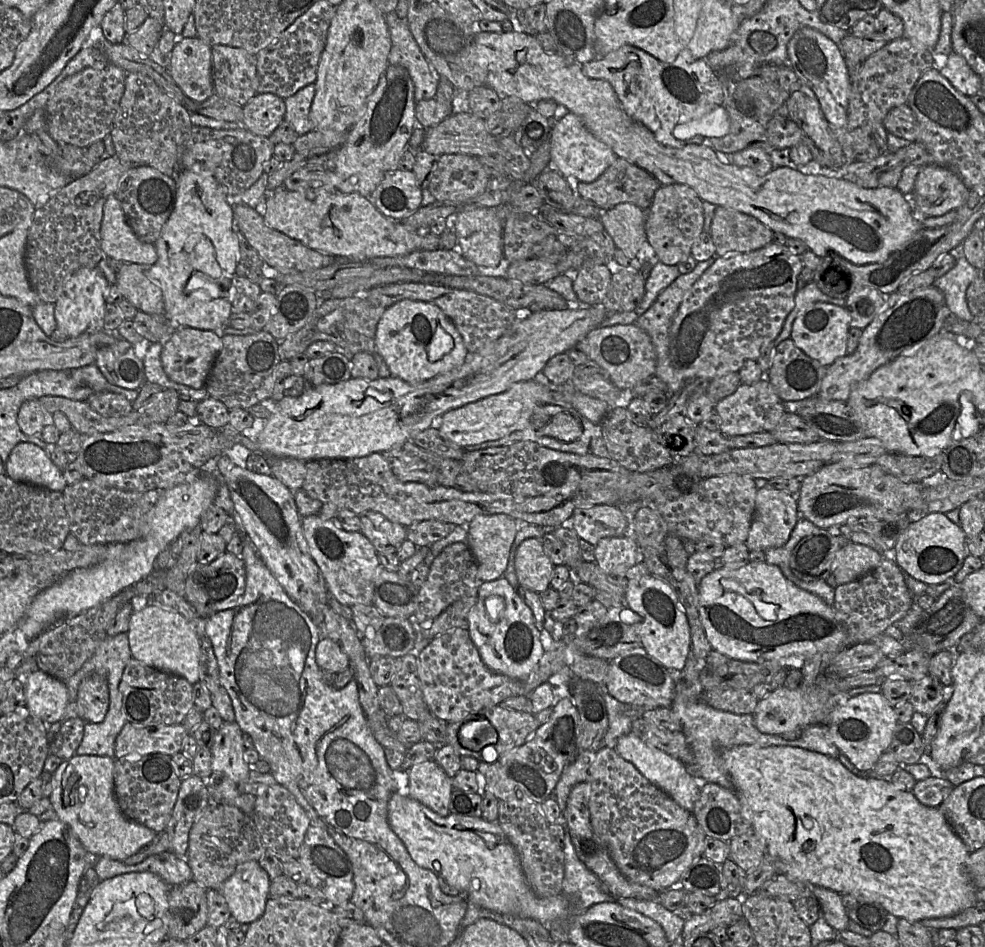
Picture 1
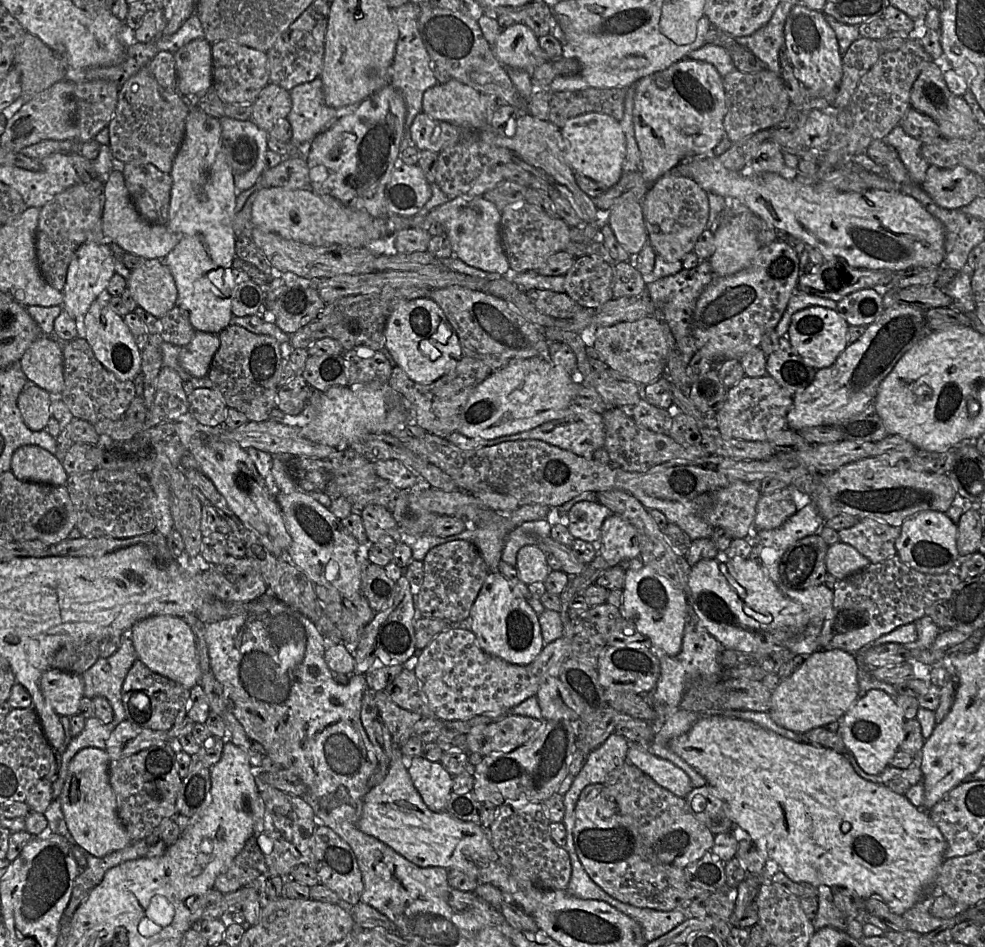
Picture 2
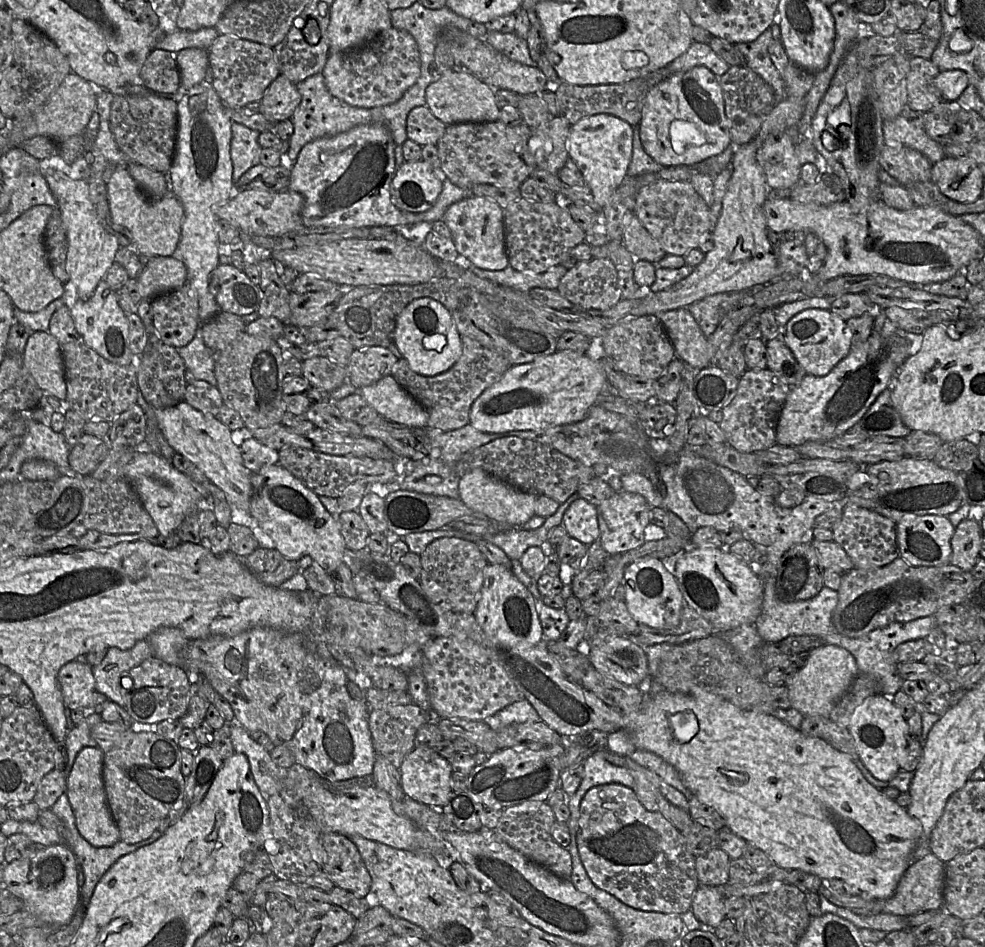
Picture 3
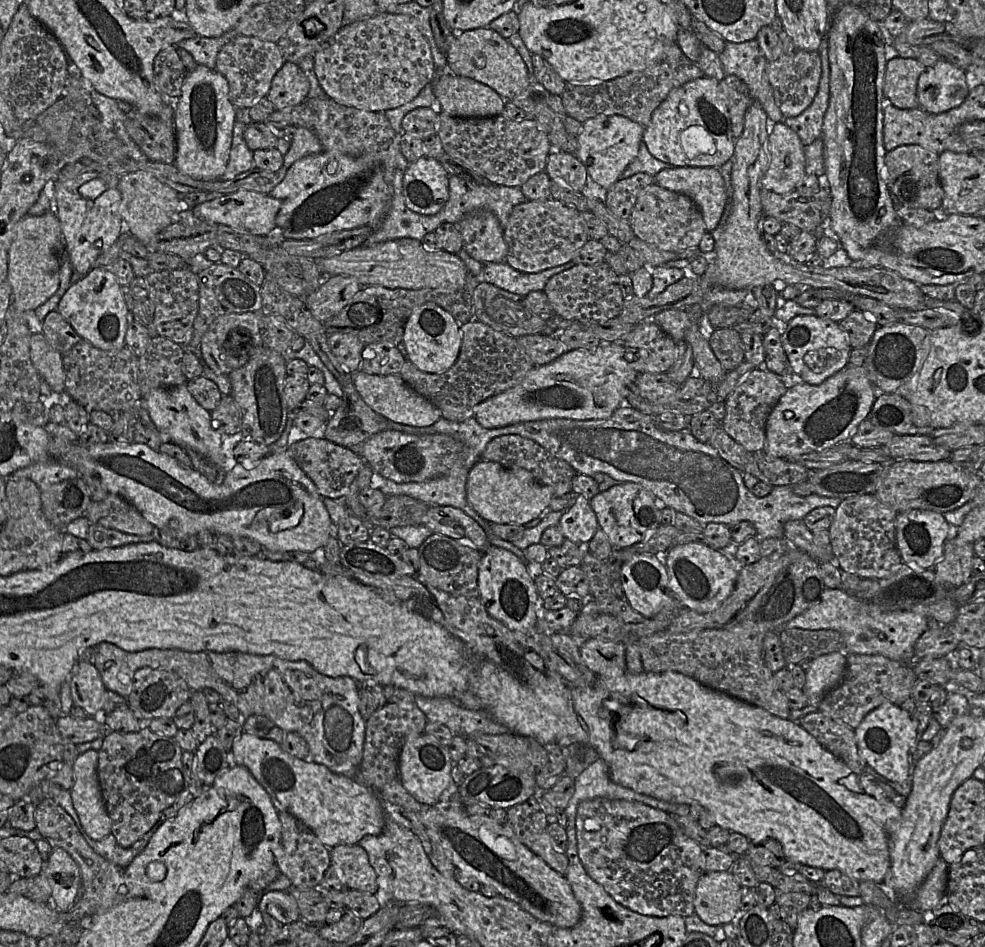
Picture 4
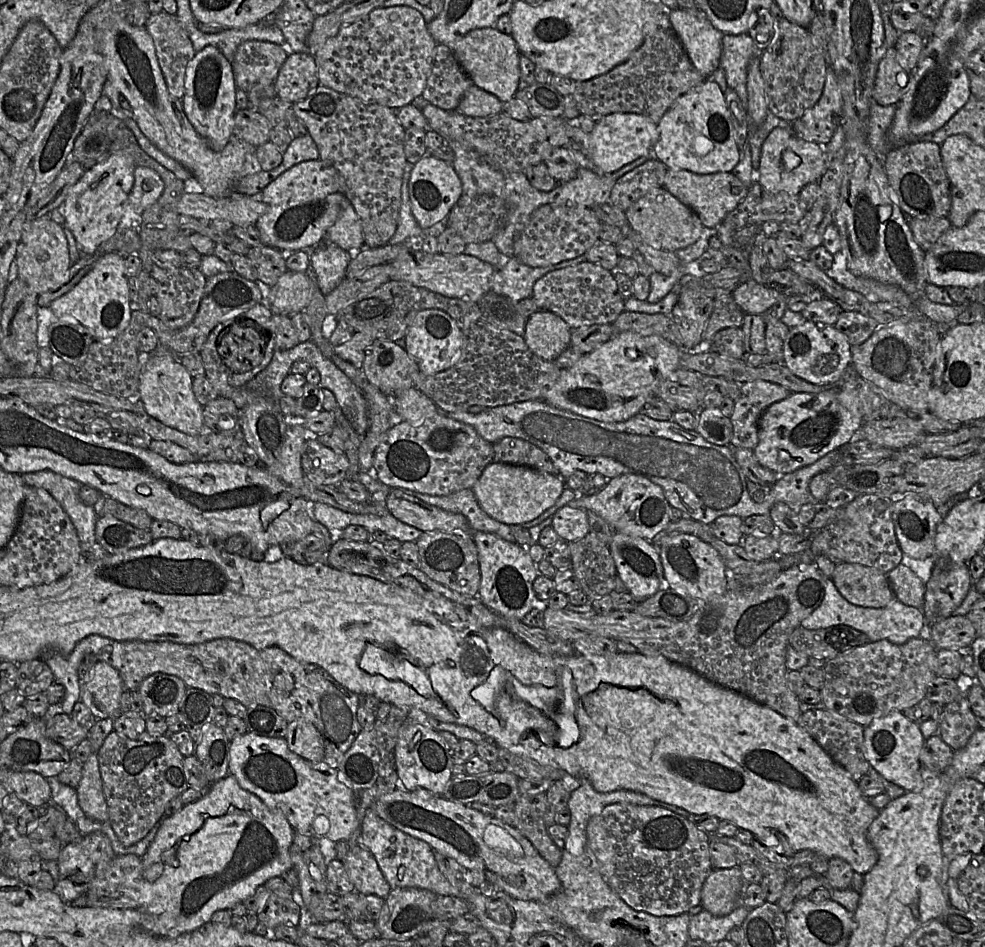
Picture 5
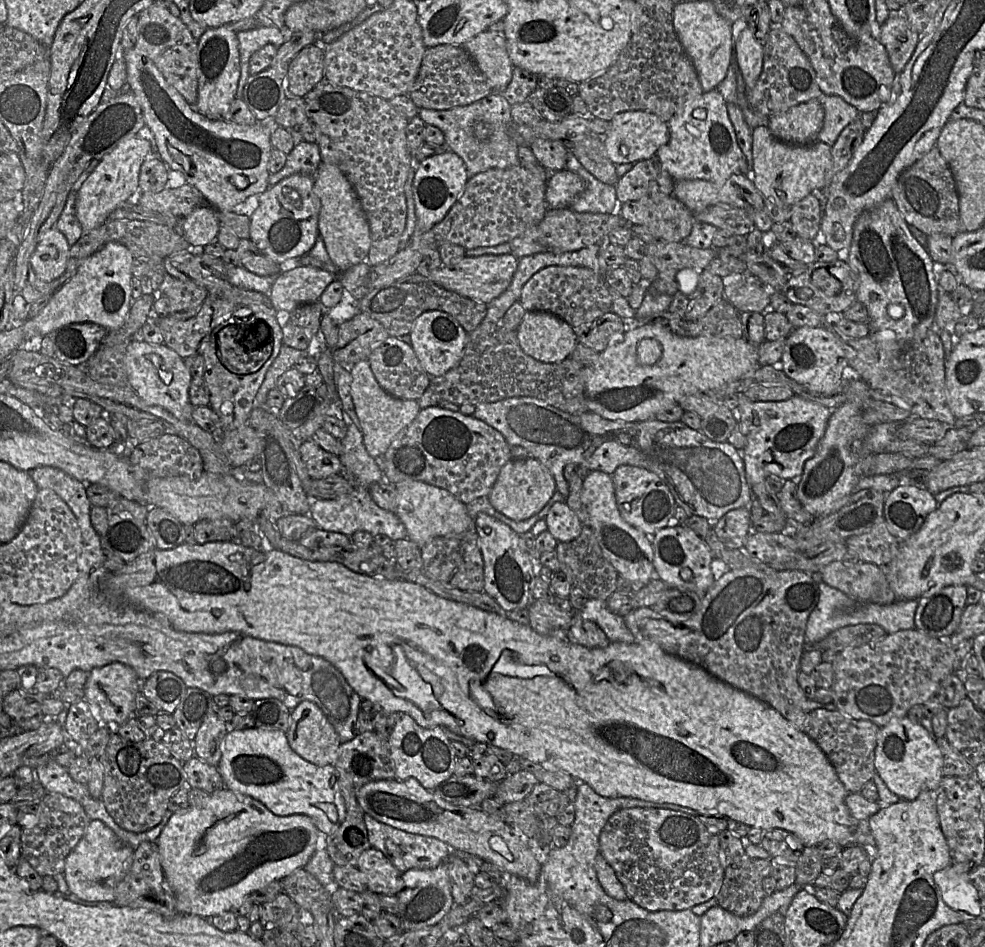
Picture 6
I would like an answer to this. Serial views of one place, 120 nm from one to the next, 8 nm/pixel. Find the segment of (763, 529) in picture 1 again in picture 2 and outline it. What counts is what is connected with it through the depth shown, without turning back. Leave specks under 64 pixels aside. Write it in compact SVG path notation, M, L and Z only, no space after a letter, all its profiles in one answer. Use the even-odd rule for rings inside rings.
M790 488L761 495L756 507L754 530L778 528L796 511L796 505L790 494Z

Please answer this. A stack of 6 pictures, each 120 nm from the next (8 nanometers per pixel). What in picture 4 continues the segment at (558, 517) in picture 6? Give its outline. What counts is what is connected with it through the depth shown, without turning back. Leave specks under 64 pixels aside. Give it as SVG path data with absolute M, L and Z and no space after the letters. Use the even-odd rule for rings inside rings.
M583 495L574 497L574 504L562 515L558 527L566 539L589 543L599 528L590 500Z

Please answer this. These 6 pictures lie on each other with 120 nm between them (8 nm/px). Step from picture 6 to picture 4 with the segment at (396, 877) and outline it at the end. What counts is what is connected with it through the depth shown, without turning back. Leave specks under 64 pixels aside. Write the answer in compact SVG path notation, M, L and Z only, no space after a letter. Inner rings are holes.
M358 844L336 845L329 849L332 866L345 889L376 894L377 874L366 851Z

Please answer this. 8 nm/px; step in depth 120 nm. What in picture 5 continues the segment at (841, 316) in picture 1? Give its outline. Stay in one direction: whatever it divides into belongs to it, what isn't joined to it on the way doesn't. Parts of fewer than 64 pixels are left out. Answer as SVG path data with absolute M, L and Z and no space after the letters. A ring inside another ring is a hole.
M811 321L790 328L783 345L783 362L795 376L815 385L833 384L851 364L851 345L833 325Z

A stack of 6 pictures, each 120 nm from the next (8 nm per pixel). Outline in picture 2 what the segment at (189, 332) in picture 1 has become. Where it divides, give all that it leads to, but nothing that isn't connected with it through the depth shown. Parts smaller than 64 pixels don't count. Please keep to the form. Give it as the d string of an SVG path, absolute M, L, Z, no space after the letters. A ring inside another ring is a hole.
M196 330L191 342L181 349L180 365L194 377L208 376L212 360L219 346L218 334Z

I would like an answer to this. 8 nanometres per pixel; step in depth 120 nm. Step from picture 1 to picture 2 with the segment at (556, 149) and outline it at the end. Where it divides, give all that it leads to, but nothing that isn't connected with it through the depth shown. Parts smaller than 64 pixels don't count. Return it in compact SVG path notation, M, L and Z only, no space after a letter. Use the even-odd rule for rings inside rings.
M585 113L566 121L561 128L565 143L565 160L571 169L593 181L611 188L623 175L626 157L626 138L620 122L603 113Z

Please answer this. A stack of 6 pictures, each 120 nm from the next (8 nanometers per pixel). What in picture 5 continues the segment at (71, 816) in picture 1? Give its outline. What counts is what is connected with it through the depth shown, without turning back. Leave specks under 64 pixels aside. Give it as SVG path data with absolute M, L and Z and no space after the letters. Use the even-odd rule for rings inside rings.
M92 753L83 763L82 777L76 791L78 804L88 818L98 822L109 820L97 753Z

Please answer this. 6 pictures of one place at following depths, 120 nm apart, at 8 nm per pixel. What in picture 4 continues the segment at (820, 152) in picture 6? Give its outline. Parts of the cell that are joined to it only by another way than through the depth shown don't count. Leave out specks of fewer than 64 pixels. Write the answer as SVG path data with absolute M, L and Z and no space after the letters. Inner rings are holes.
M776 123L771 128L768 147L770 161L762 187L778 194L795 190L806 175L804 145L799 136L785 123Z

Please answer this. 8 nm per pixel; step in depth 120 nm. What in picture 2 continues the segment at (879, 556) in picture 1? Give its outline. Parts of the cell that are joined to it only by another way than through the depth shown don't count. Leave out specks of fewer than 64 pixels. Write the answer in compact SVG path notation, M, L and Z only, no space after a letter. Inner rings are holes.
M842 542L828 547L825 561L827 573L838 581L861 571L870 564L870 561L857 549Z

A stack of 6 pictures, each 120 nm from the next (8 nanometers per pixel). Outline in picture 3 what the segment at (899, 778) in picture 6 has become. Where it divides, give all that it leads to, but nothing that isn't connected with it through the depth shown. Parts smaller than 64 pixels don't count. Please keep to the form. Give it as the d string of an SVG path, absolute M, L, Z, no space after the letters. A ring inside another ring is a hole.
M874 694L866 698L854 710L847 729L853 738L860 760L876 779L888 781L902 770L909 726L900 708L890 697Z

